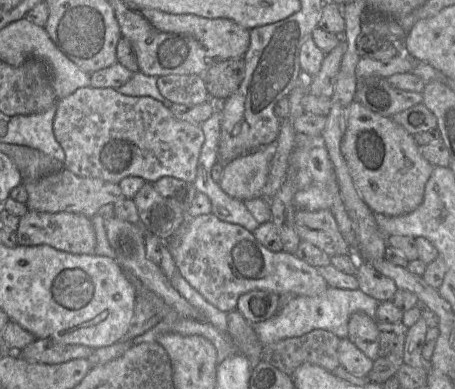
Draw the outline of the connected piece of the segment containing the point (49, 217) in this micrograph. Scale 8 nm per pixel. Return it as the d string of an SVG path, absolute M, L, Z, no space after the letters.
M28 211L20 218L16 235L20 246L49 245L60 251L83 255L94 255L96 248L96 234L91 219L69 212Z

